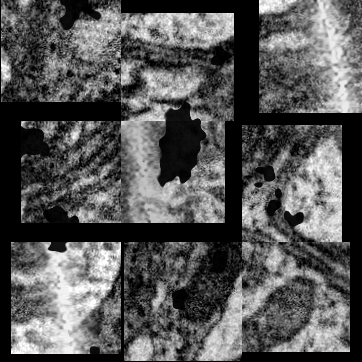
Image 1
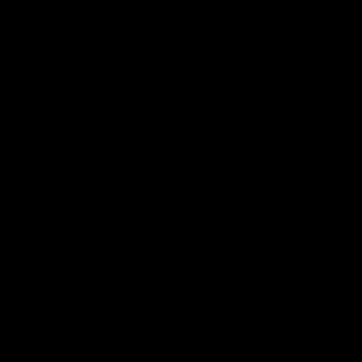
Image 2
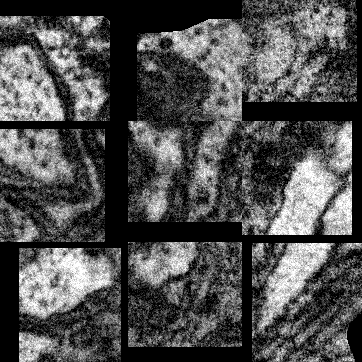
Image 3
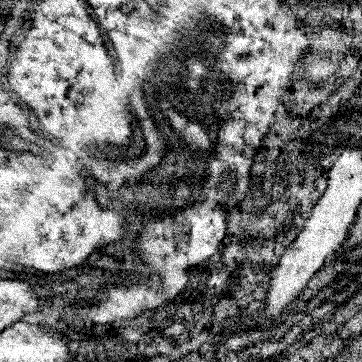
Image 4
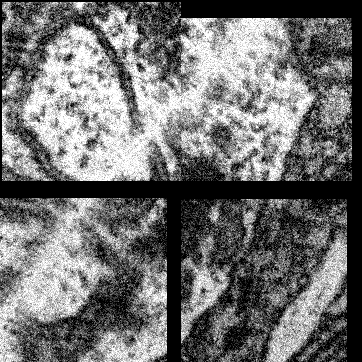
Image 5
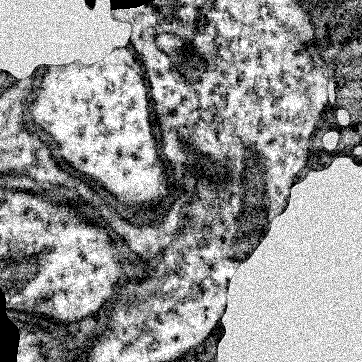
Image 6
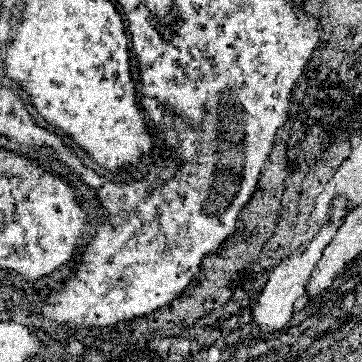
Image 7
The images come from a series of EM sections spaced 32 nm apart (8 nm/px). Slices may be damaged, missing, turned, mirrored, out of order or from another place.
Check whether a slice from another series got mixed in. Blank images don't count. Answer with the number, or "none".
none

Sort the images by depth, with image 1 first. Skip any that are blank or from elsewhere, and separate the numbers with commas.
1, 3, 4, 5, 6, 7

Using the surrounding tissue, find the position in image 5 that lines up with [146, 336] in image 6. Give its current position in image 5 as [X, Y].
[122, 344]

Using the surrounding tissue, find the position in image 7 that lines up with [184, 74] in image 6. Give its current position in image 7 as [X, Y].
[163, 27]

